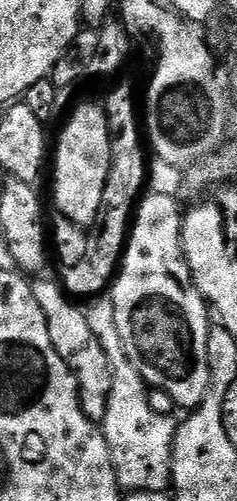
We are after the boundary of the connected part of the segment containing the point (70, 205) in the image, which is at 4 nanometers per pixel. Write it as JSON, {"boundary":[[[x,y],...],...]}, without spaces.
{"boundary":[[[101,103],[98,104],[82,104],[74,113],[70,116],[70,121],[66,124],[66,129],[62,132],[62,137],[58,140],[58,153],[53,153],[52,164],[54,160],[54,204],[59,208],[61,215],[65,219],[70,220],[74,224],[79,226],[90,226],[97,221],[98,211],[102,205],[102,199],[104,198],[104,186],[108,182],[108,170],[110,169],[110,127],[108,126],[108,118],[106,117],[105,107]]]}

